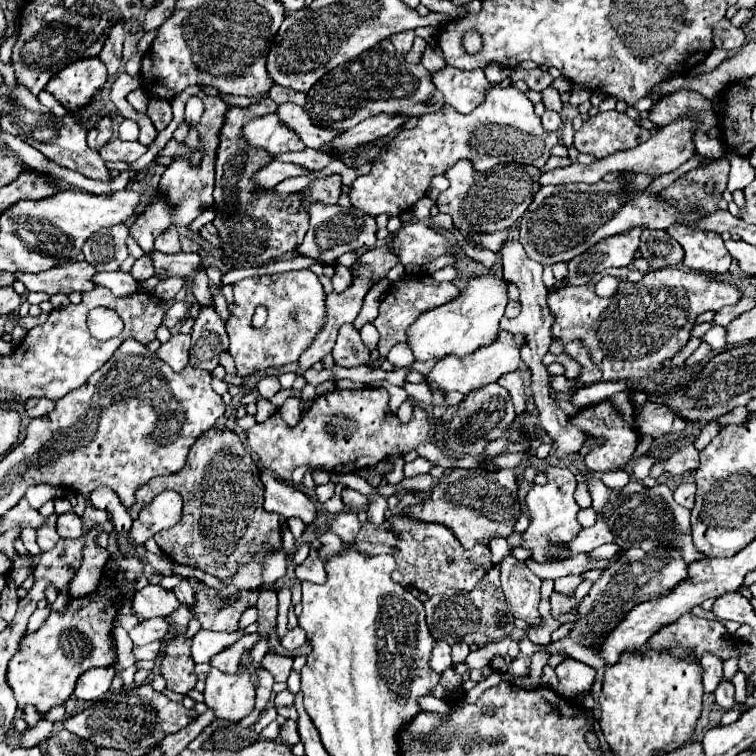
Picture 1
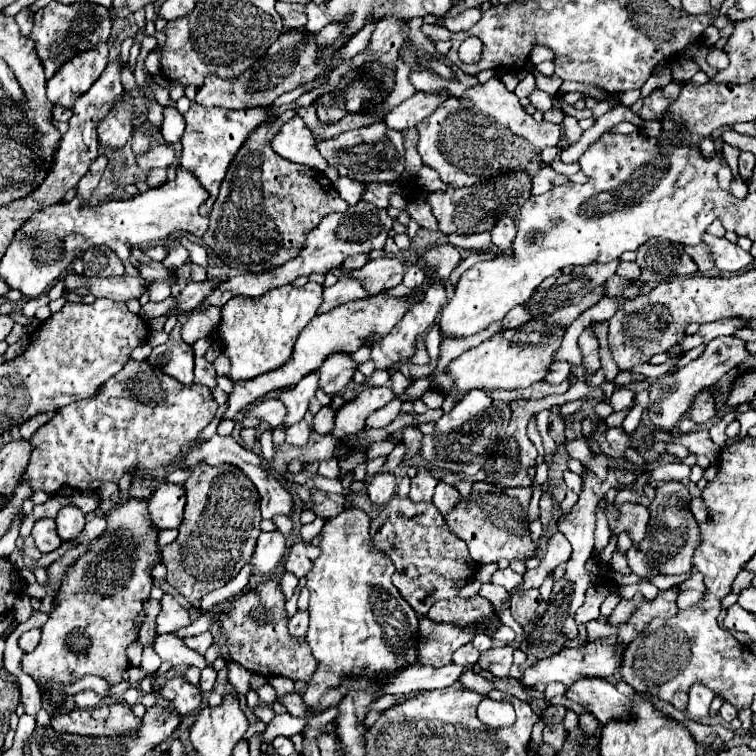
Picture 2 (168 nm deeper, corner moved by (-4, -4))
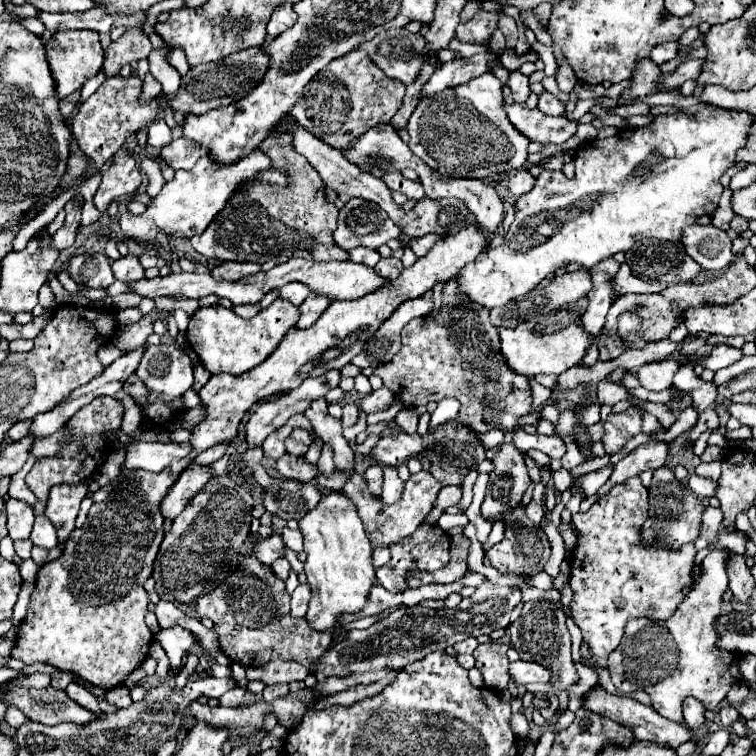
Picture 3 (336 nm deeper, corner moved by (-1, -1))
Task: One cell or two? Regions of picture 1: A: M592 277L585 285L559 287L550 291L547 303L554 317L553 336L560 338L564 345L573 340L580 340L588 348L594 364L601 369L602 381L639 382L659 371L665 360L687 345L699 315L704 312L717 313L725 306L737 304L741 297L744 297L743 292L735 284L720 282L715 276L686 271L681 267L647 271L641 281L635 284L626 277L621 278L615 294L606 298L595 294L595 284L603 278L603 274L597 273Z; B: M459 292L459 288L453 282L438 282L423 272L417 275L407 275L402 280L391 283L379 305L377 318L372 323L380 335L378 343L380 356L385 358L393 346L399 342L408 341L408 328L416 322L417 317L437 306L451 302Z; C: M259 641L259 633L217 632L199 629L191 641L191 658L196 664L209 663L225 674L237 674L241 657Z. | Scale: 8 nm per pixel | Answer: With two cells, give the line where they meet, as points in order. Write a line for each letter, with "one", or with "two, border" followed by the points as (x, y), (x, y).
A: one
B: one
C: two, border (244, 635), (225, 648), (207, 662)

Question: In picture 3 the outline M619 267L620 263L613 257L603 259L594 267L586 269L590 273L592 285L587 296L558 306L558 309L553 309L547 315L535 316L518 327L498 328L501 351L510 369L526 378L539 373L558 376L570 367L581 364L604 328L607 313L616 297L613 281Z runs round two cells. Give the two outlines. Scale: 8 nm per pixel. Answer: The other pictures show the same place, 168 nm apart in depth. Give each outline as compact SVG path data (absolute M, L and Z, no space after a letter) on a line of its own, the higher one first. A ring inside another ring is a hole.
M609 257L586 269L587 273L590 273L592 287L587 294L589 303L585 316L582 317L582 324L596 339L601 335L607 313L616 297L613 281L619 267L620 263Z
M588 296L580 297L578 301L558 306L558 309L553 309L547 315L535 316L518 327L498 328L501 351L510 369L526 378L539 373L558 376L570 367L581 364L589 348L597 341L582 324L588 303Z

